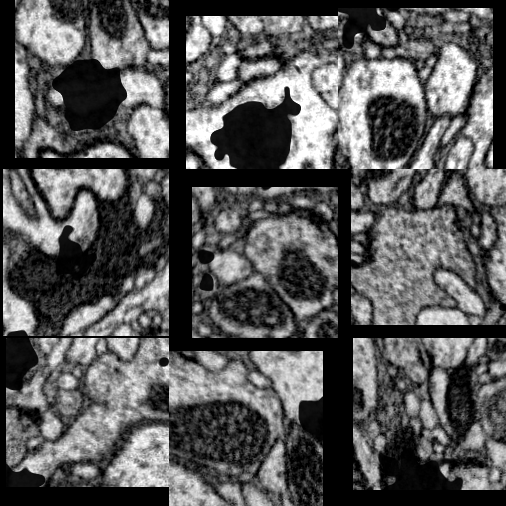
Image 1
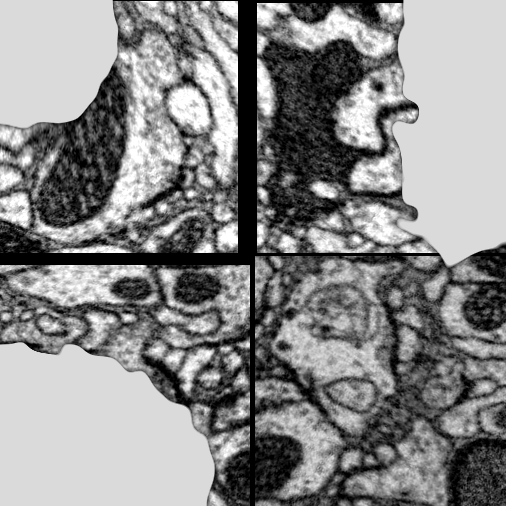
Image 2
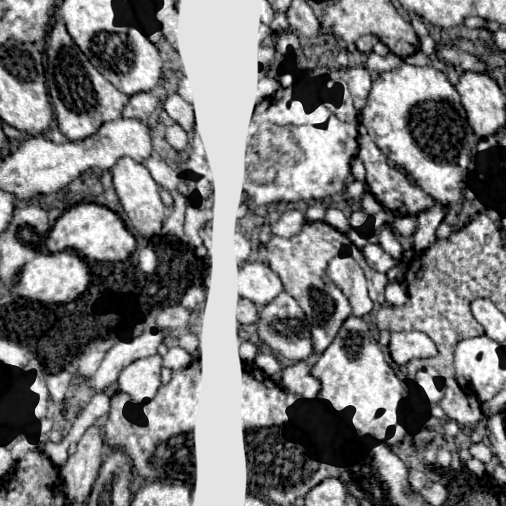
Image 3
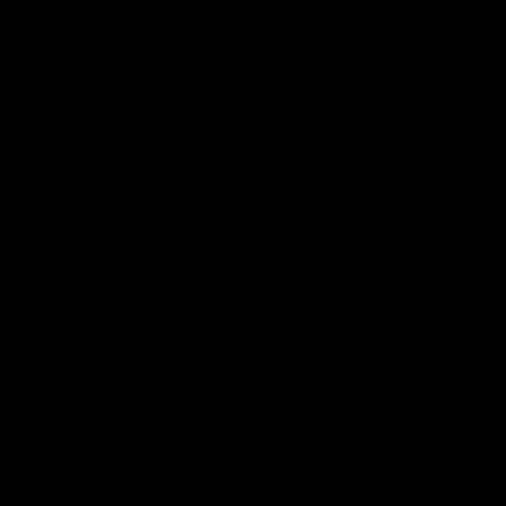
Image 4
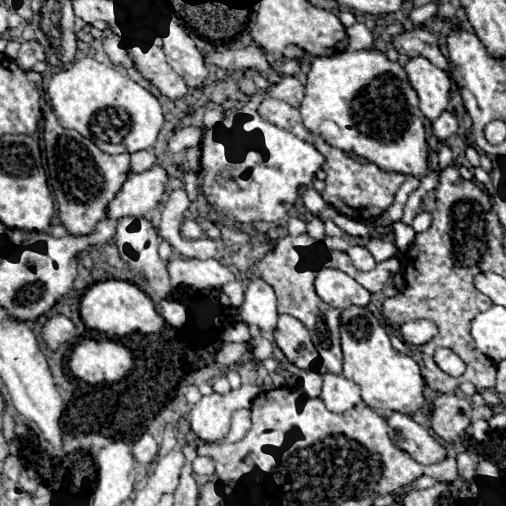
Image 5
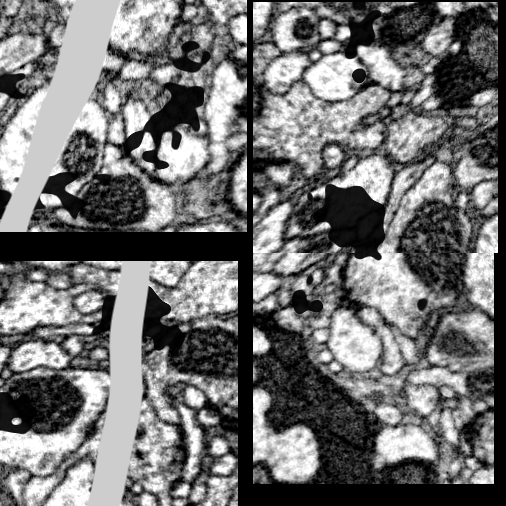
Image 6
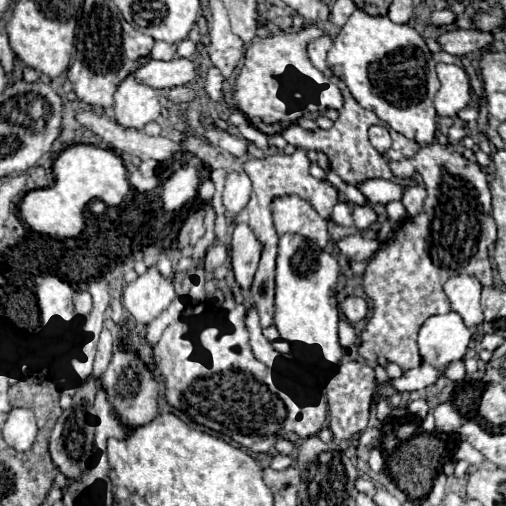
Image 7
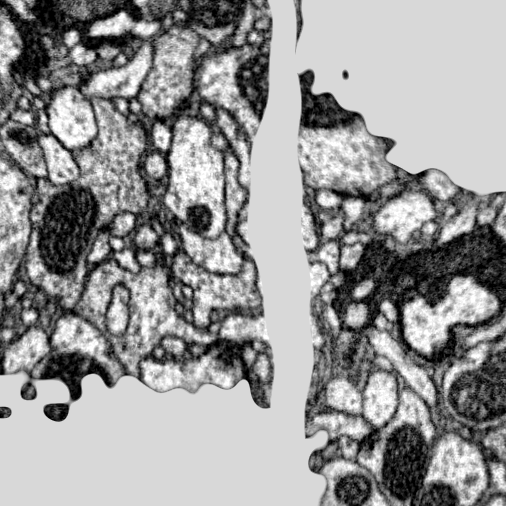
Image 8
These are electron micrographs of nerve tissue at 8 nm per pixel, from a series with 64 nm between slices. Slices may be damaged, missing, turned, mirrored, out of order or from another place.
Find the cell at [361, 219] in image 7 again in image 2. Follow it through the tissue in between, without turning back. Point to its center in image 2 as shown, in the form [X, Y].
[212, 378]

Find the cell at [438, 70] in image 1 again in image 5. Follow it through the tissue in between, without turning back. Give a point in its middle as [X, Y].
[433, 85]

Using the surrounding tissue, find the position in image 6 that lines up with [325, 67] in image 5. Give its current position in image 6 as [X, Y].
[0, 446]

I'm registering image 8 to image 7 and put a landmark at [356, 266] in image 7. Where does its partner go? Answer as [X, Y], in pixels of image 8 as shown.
[154, 202]

